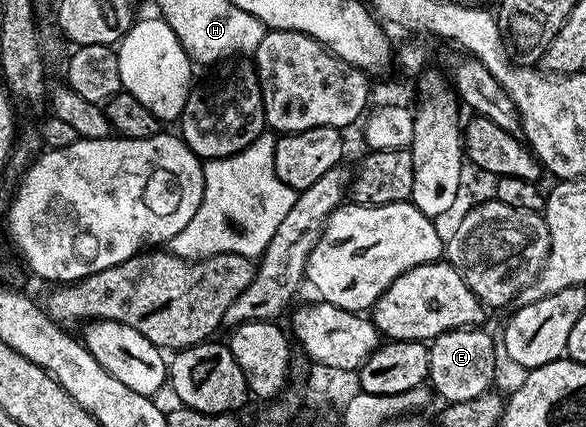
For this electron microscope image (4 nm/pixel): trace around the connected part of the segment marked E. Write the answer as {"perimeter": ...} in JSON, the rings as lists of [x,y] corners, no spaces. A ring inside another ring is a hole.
{"perimeter":[[[484,327],[456,328],[450,332],[439,334],[428,345],[429,349],[429,379],[432,391],[442,396],[442,401],[454,404],[467,402],[483,395],[494,387],[493,375],[497,372],[497,348],[491,337],[485,333]]]}

